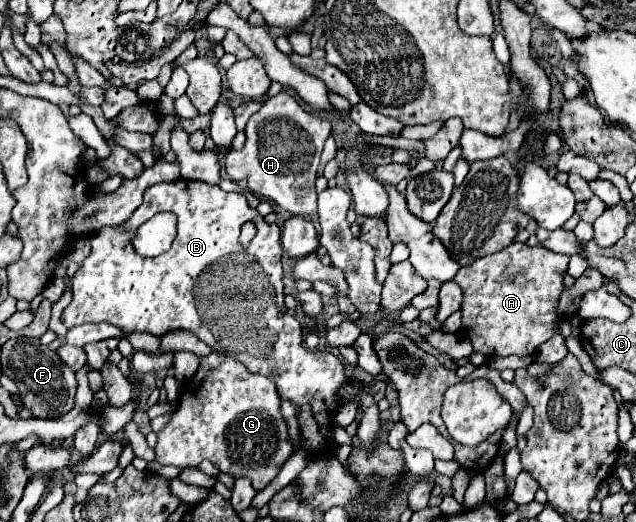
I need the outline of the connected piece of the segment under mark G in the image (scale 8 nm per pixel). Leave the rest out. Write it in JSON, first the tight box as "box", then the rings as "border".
{"box":[154,352,294,492],"border":[[[222,352],[200,356],[200,366],[186,382],[178,398],[178,408],[172,414],[168,426],[158,432],[158,444],[154,450],[160,464],[170,464],[176,468],[198,466],[202,460],[210,460],[220,472],[228,472],[234,478],[250,478],[256,492],[278,474],[282,464],[294,452],[286,434],[286,422],[280,414],[280,398],[276,394],[274,382],[262,374],[248,372],[242,364]]]}

